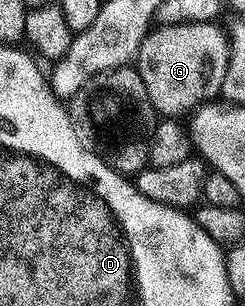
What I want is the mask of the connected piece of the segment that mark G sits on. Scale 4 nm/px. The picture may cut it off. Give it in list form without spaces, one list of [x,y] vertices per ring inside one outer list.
[[[208,21],[158,25],[140,43],[136,71],[144,83],[145,100],[162,119],[182,119],[207,100],[210,84],[221,82],[226,70],[228,37]]]

